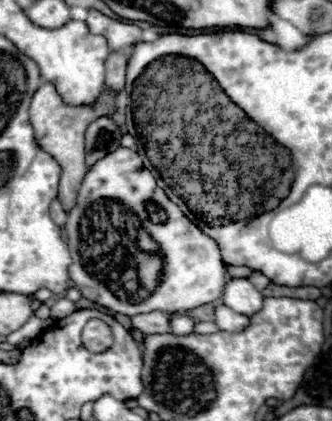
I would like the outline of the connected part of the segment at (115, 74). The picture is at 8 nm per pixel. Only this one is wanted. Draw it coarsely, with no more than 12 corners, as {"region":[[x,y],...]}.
{"region":[[126,56],[106,60],[106,88],[120,94],[126,80]]}

